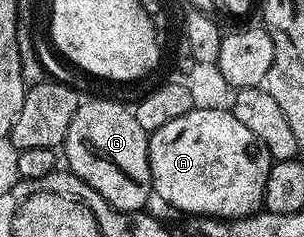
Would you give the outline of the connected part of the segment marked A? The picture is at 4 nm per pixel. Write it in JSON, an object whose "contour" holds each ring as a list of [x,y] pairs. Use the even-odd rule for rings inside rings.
{"contour":[[[191,110],[151,133],[148,147],[152,192],[178,212],[235,219],[263,206],[272,156],[229,110]]]}

